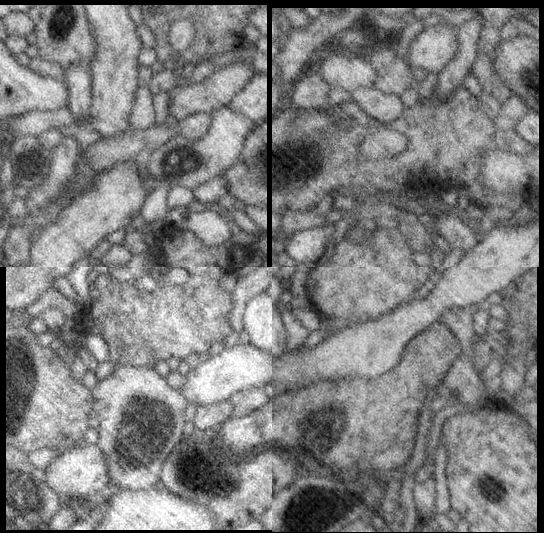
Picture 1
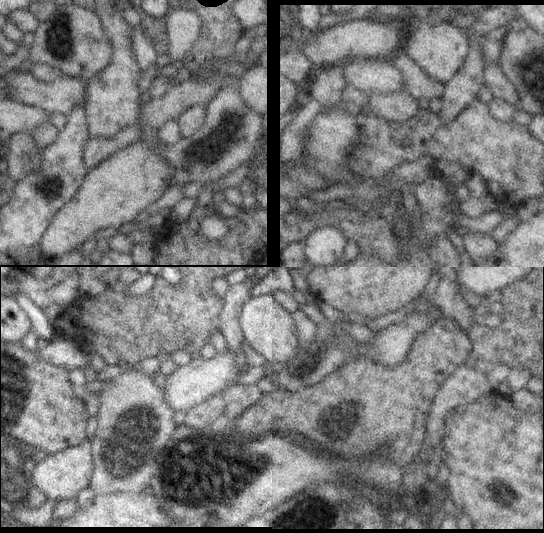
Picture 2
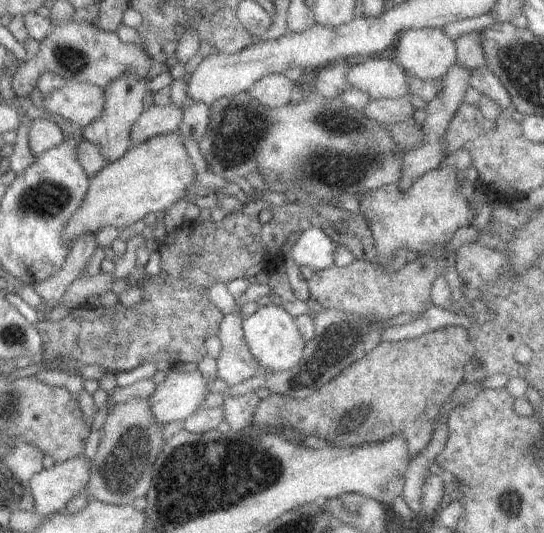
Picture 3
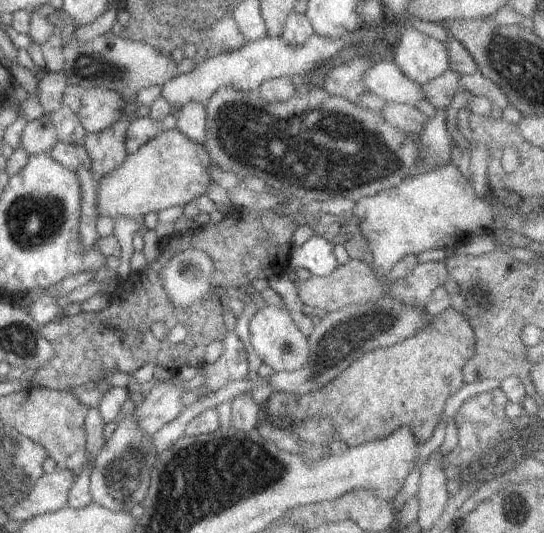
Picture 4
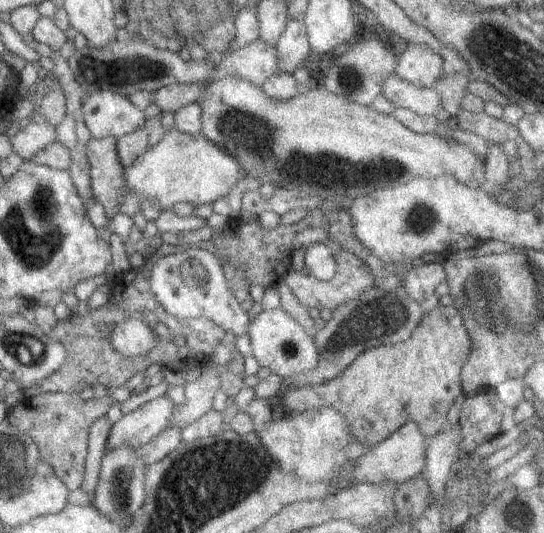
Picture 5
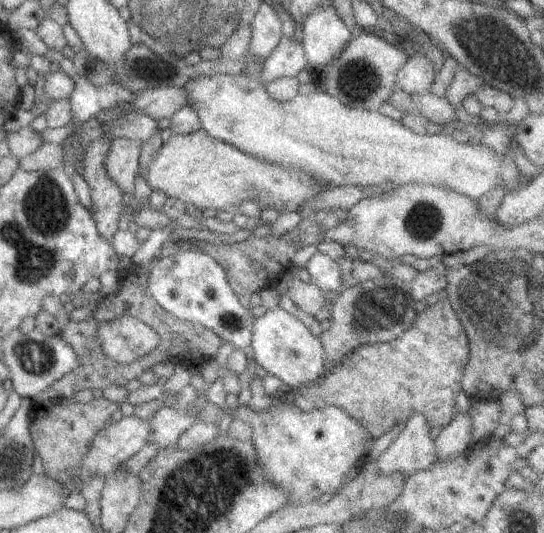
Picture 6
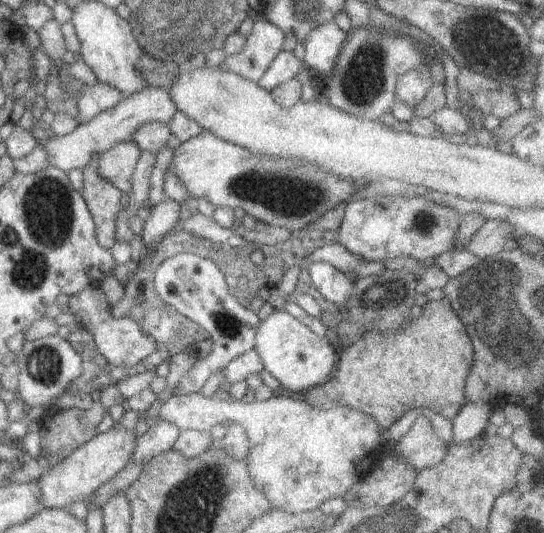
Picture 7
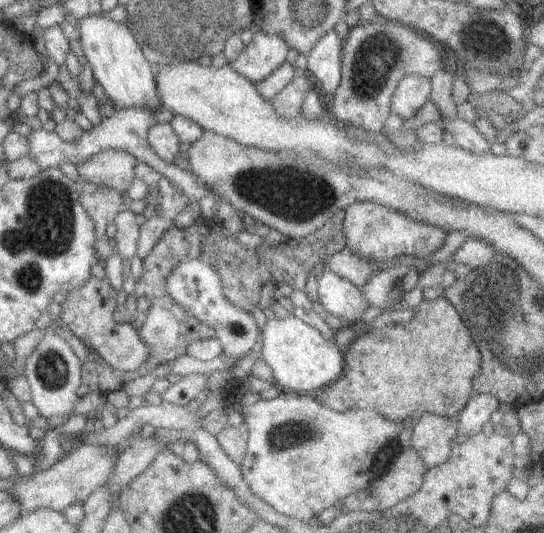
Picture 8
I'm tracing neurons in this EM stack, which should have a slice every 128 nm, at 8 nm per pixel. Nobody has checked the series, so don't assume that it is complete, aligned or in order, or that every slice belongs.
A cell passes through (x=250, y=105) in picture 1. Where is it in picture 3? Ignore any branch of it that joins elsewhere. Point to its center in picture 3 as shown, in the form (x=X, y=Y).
(x=272, y=91)

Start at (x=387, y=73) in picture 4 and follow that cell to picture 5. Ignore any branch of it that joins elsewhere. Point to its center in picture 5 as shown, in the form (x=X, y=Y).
(x=424, y=101)

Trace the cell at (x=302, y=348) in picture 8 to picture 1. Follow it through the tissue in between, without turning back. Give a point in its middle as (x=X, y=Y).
(x=271, y=324)

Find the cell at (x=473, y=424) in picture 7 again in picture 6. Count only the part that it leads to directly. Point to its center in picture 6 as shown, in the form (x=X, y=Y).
(x=453, y=439)

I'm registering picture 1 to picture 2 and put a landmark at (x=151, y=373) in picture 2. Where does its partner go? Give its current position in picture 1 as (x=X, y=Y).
(x=157, y=376)

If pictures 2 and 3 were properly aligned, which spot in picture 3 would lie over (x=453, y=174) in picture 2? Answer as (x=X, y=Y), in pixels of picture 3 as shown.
(x=445, y=170)

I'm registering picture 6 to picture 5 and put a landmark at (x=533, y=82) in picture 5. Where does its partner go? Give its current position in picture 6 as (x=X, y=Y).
(x=533, y=82)

